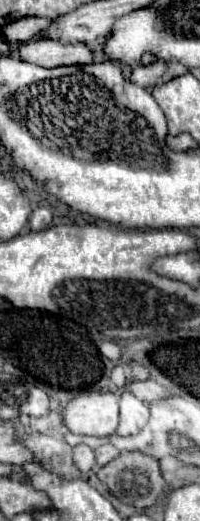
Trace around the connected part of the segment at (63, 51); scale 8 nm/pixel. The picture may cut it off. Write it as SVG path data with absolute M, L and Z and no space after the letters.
M31 39L19 47L19 55L27 63L39 67L63 67L63 65L87 65L93 61L93 53L87 45L63 45L51 39Z

